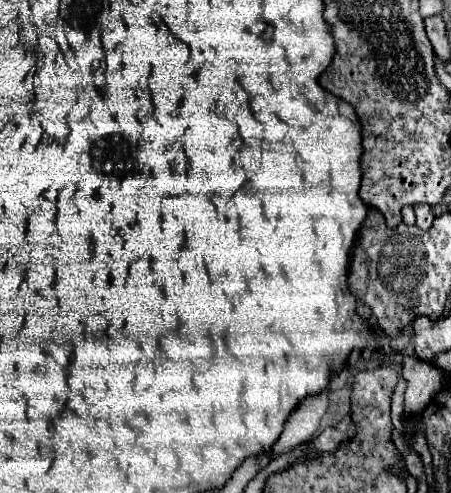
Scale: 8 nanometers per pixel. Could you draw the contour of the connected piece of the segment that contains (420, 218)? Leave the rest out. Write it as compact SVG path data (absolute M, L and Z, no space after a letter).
M415 204L413 208L415 208L415 214L417 214L417 226L421 230L429 230L433 220L435 220L435 216L431 212L431 206L427 206L427 204Z

